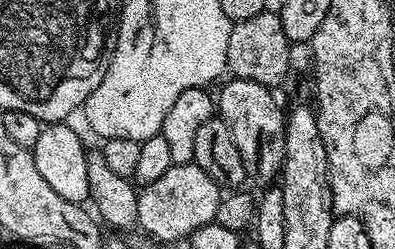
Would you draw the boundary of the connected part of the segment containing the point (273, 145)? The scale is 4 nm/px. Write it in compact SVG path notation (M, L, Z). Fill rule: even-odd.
M232 77L225 80L218 93L218 116L230 127L234 135L234 147L242 155L244 172L249 178L257 177L260 181L279 178L280 168L284 166L284 123L285 110L280 110L271 88L250 79ZM228 81L228 82L227 82Z

